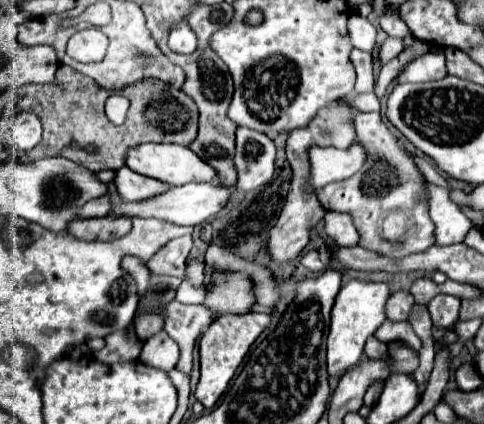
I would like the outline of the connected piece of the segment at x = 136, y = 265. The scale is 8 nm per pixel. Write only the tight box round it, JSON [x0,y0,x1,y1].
[122,258,150,296]

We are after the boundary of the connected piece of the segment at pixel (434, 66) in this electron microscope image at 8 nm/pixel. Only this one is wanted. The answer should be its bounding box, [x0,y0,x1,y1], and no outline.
[396,52,446,84]

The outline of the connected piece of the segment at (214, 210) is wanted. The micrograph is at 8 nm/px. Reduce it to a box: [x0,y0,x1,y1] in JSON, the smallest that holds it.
[108,184,230,226]

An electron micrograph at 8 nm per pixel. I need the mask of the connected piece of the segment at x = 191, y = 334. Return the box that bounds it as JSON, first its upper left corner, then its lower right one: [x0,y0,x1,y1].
[164,302,212,374]

